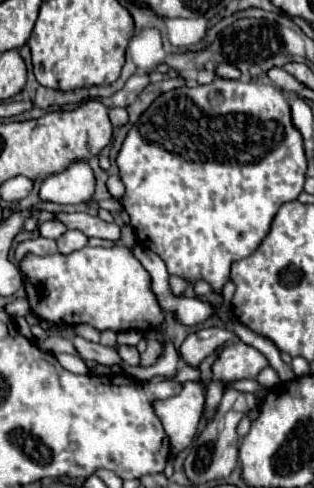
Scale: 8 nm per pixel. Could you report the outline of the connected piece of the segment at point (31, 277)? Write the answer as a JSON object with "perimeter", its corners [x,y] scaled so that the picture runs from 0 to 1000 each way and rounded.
{"perimeter":[[[264,506],[220,523],[105,523],[80,518],[67,539],[80,564],[73,588],[99,637],[175,666],[296,666],[315,678],[468,678],[494,674],[519,654],[519,633],[481,596],[481,572],[462,547],[424,527],[404,506]]]}

